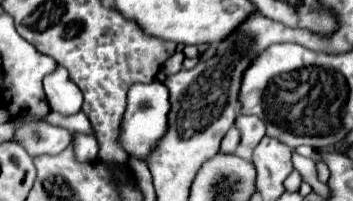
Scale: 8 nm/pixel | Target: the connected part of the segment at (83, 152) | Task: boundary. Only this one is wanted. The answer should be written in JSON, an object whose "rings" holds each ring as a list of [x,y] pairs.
{"rings":[[[74,134],[76,140],[74,140],[74,152],[76,152],[76,158],[80,162],[92,162],[96,160],[96,154],[98,154],[98,142],[94,136],[84,136],[84,134]]]}

